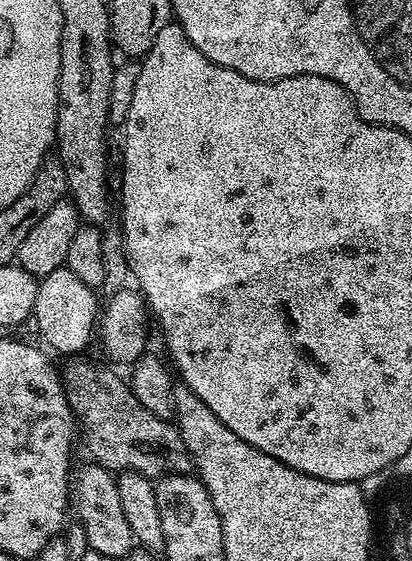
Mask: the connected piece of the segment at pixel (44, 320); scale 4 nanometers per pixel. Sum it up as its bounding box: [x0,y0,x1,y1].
[33,264,101,355]

